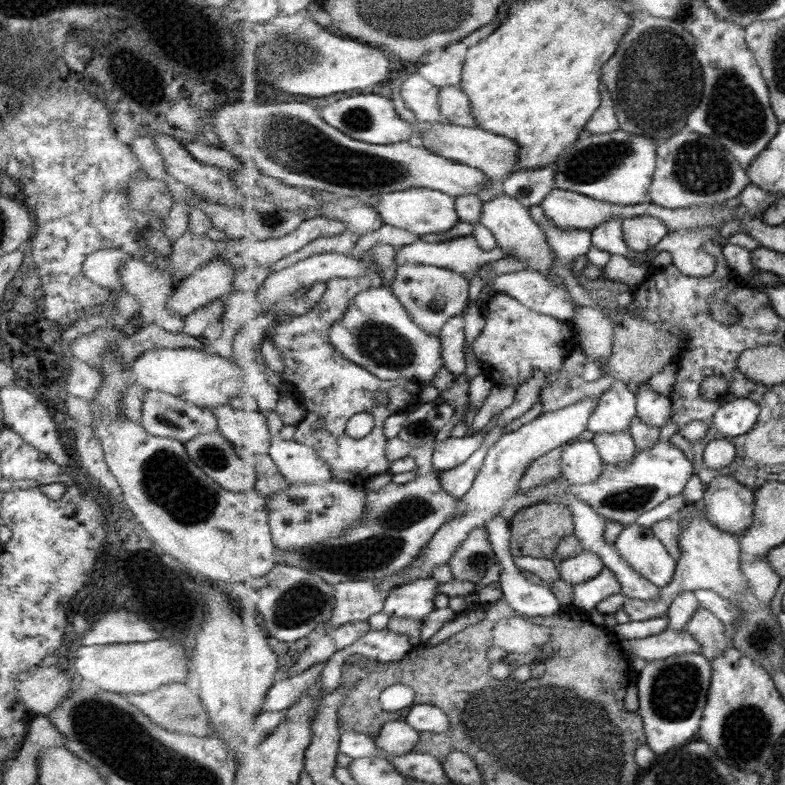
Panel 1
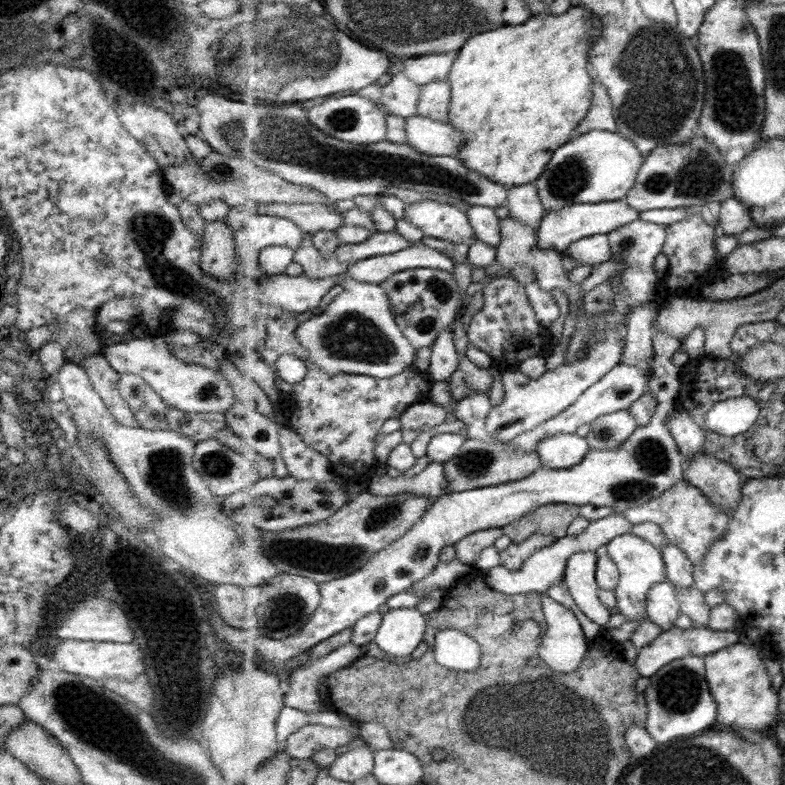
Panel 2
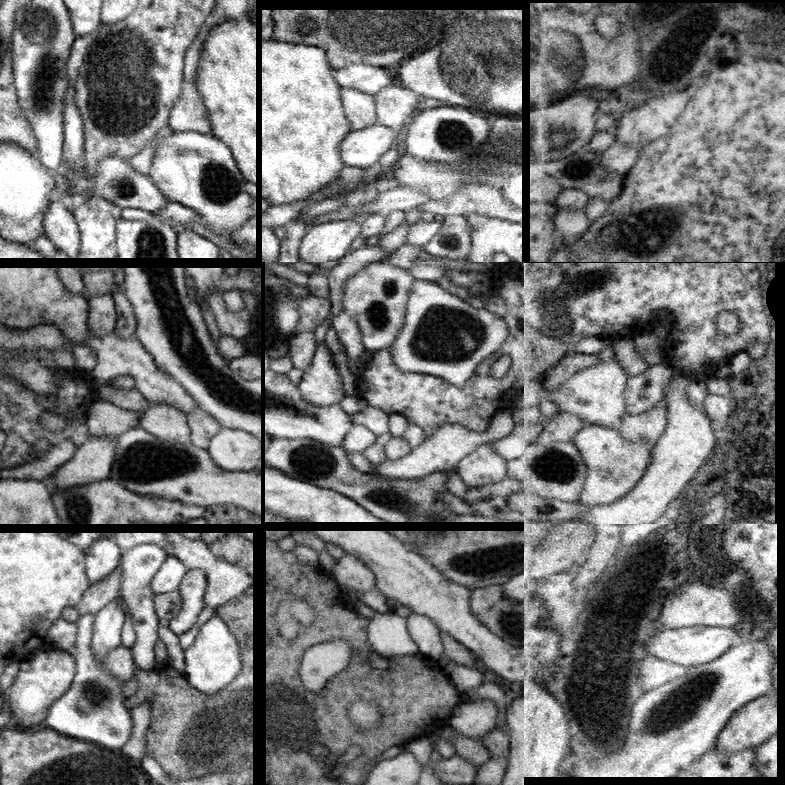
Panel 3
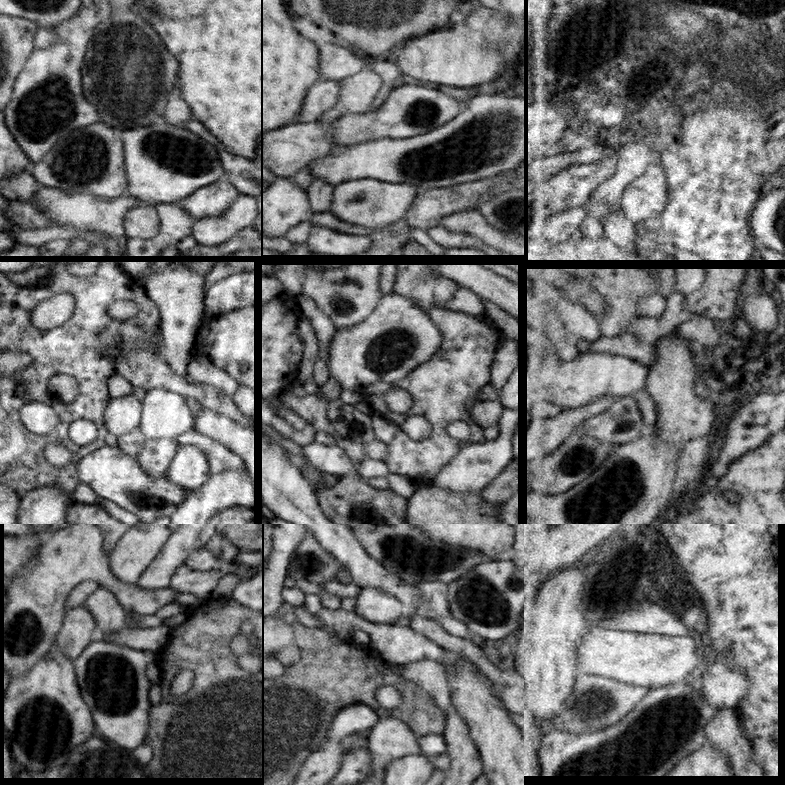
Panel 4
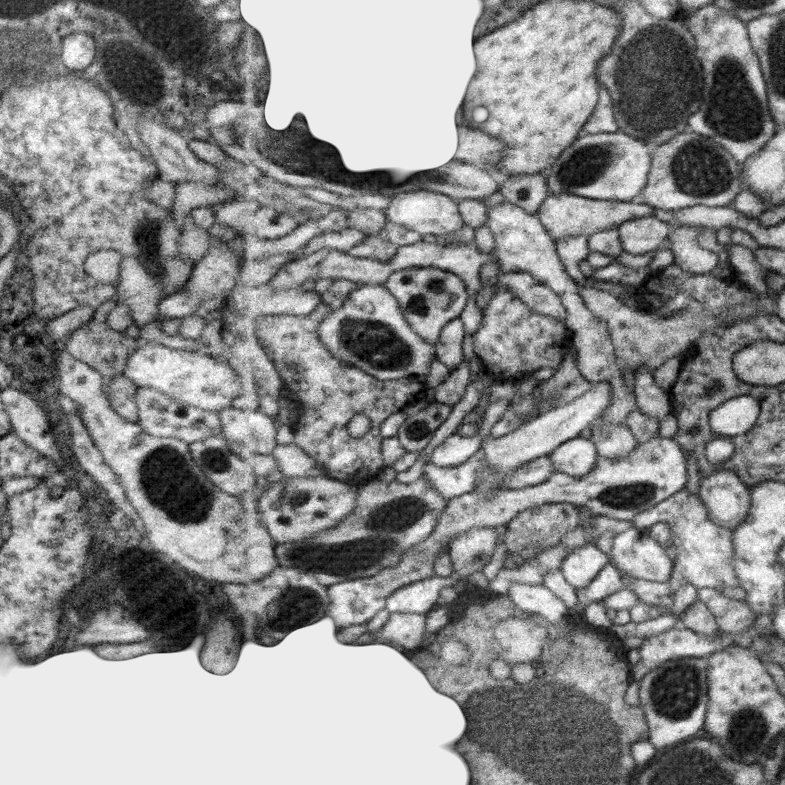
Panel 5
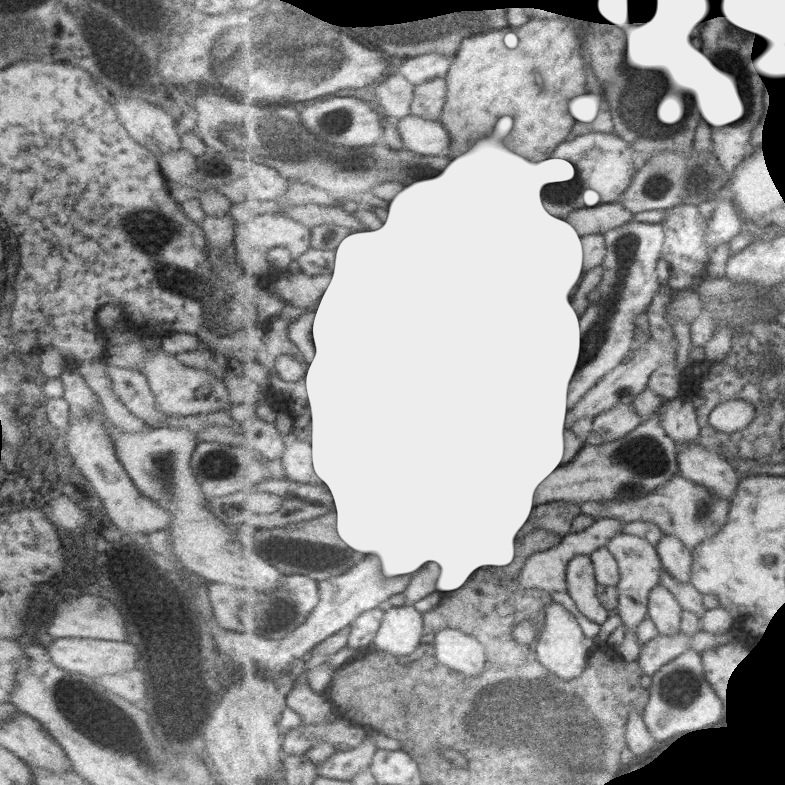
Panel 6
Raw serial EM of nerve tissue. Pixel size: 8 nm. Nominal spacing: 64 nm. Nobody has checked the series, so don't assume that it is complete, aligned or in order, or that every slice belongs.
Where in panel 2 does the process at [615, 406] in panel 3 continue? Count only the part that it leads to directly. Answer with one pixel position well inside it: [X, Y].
[189, 387]

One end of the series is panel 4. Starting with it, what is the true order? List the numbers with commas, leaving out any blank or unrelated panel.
4, 1, 5, 2, 6, 3

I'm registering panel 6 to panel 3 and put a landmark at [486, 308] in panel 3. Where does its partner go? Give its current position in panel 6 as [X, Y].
[301, 310]

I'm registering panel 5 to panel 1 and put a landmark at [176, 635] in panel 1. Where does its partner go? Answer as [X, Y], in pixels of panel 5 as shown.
[176, 635]

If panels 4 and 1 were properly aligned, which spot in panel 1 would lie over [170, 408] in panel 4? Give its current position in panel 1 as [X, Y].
[606, 408]

